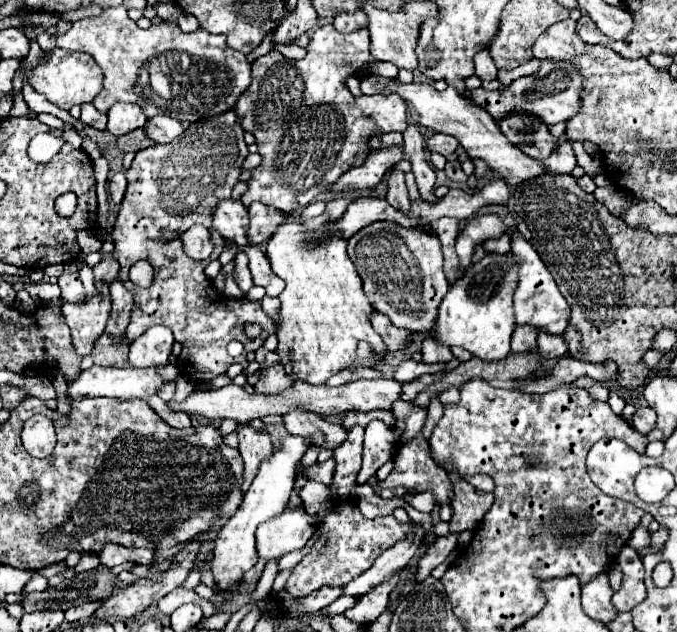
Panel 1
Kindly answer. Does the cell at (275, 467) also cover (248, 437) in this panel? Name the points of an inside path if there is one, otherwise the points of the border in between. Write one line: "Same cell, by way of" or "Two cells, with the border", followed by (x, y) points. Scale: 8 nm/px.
Two cells, with the border (244, 496), (249, 490), (253, 479), (257, 476), (259, 467), (264, 463), (264, 460), (269, 460), (274, 451)

